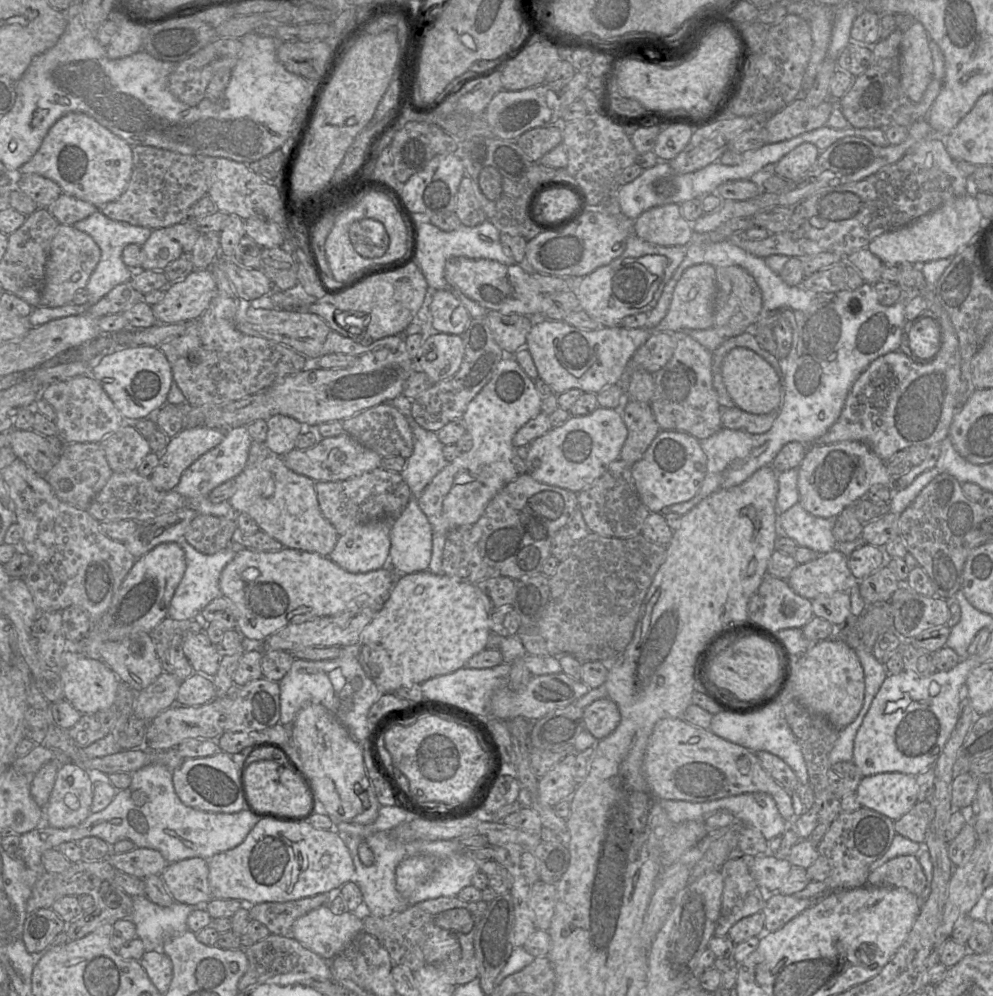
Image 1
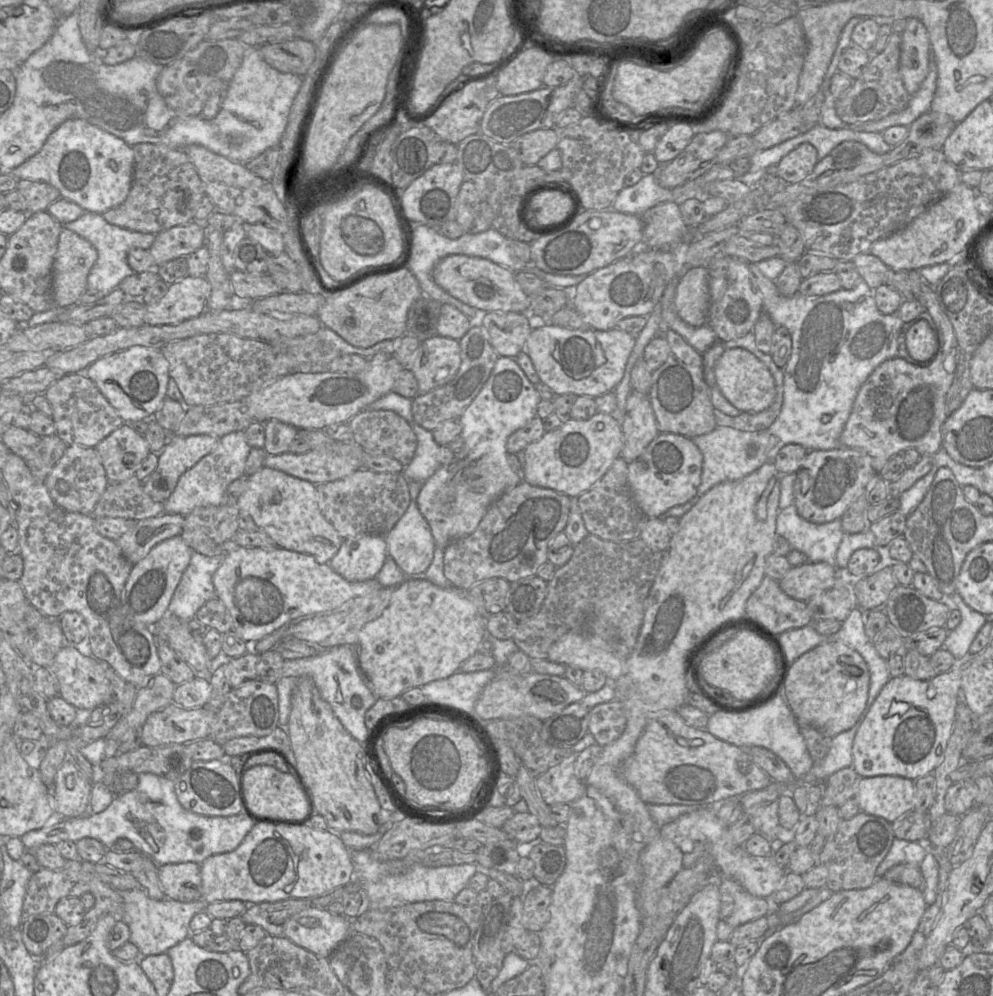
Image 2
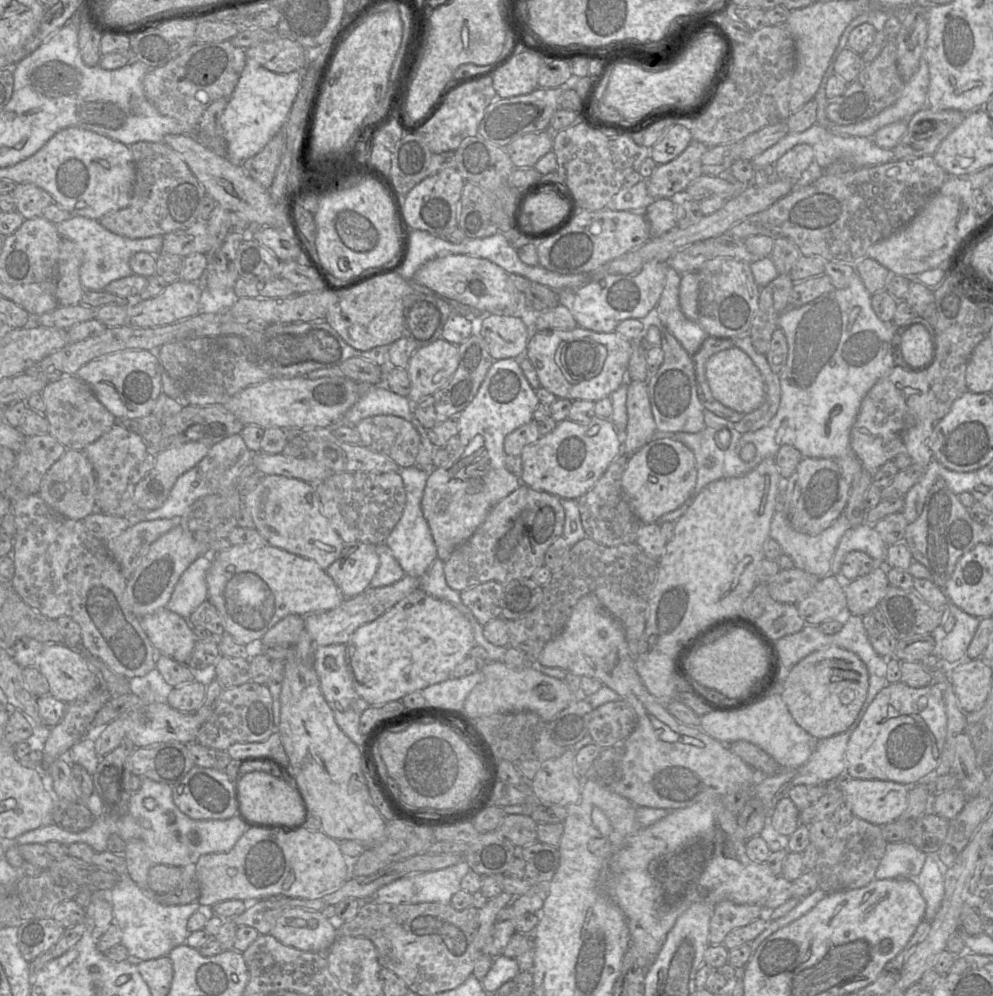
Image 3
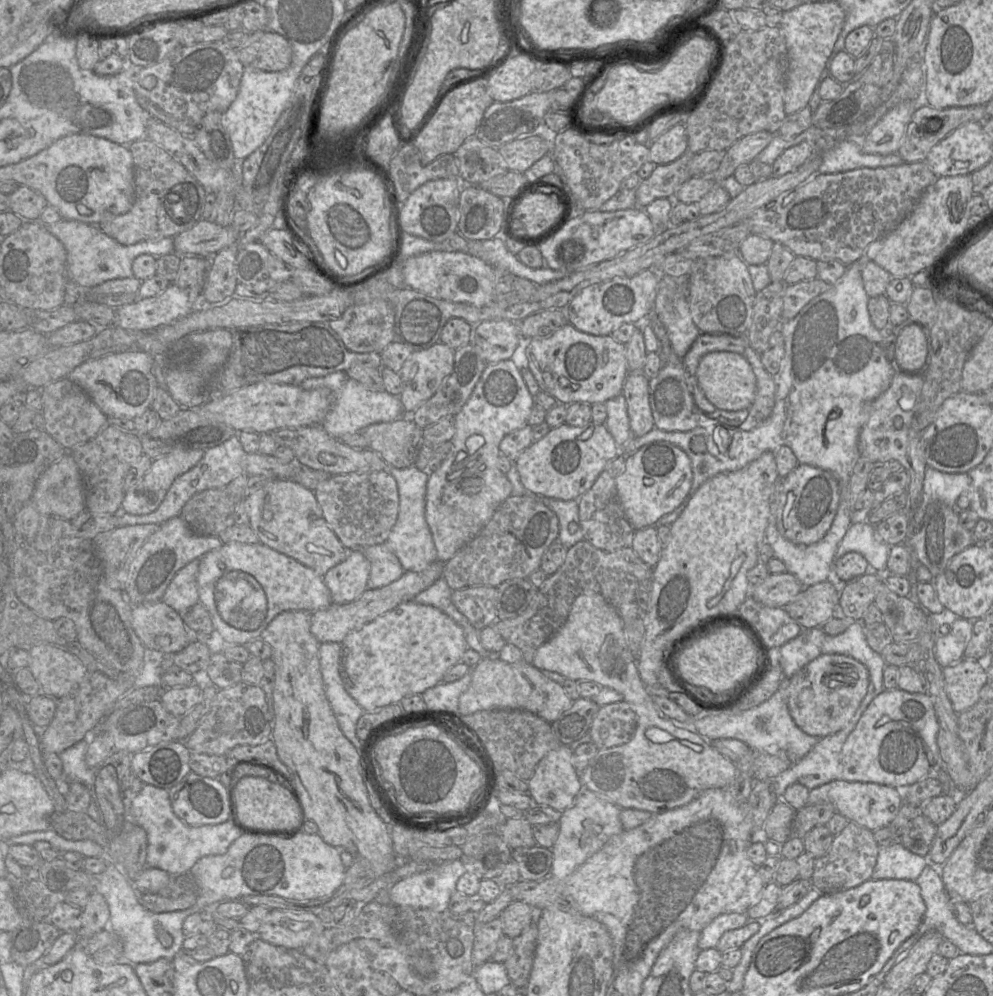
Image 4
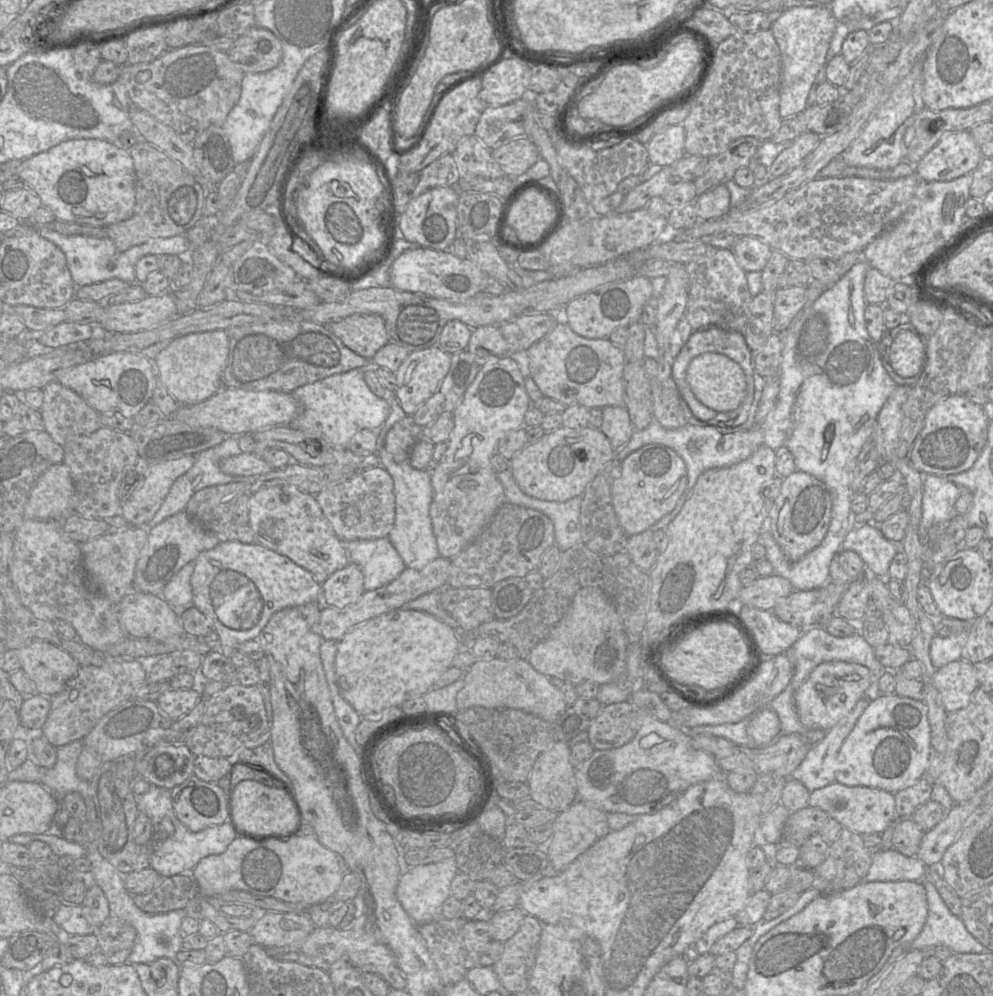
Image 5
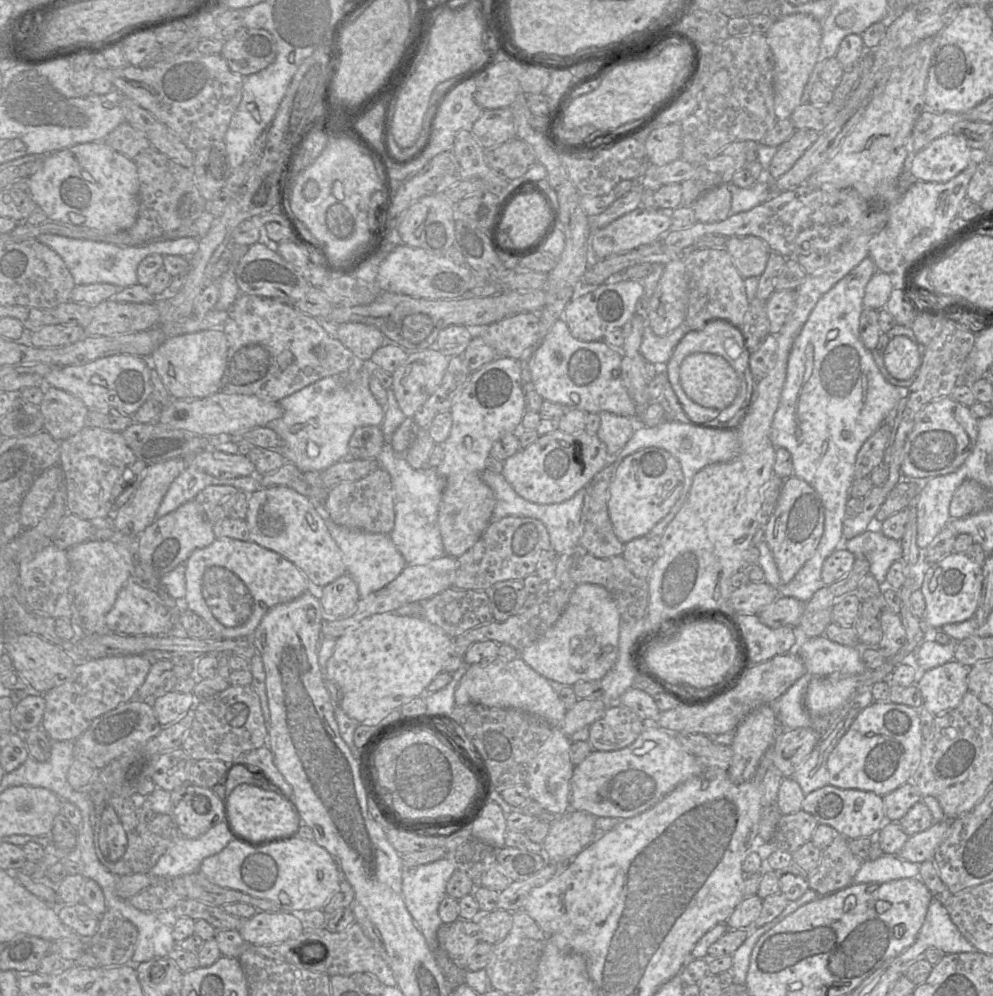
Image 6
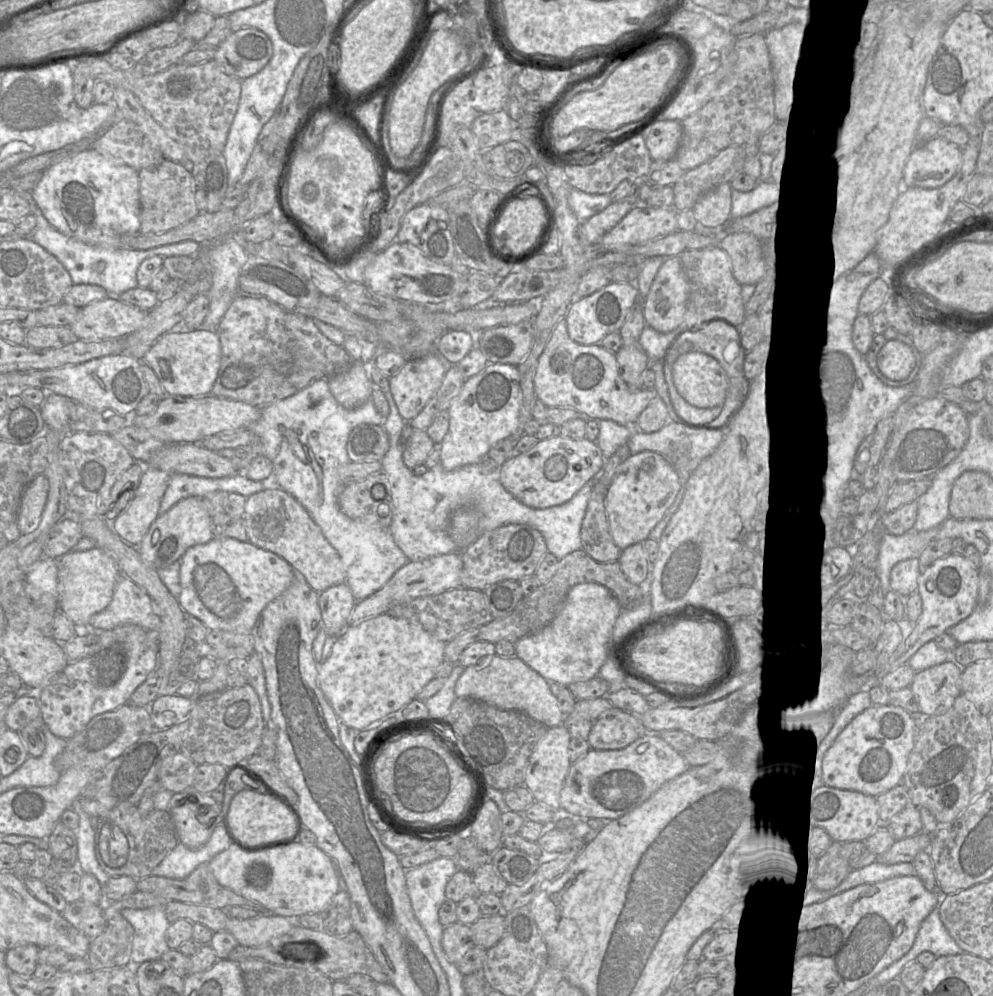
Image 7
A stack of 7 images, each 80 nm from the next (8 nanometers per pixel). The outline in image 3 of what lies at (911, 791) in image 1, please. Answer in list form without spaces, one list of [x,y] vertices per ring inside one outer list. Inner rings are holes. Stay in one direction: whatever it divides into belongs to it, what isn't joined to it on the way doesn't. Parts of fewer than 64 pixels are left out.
[[[842,777],[840,789],[844,804],[854,817],[871,824],[896,821],[907,806],[909,786],[886,780],[864,780]]]

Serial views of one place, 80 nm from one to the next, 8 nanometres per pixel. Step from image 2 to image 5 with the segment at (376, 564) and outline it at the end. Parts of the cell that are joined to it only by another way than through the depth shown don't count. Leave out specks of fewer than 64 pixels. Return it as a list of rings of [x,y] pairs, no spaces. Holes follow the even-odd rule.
[[[349,562],[322,584],[321,603],[335,608],[354,604],[364,593],[364,577],[358,565]]]

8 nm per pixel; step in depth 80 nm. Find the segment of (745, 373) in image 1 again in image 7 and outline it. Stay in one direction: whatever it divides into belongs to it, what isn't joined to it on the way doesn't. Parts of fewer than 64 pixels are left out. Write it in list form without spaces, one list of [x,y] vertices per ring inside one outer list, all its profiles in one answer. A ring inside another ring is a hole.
[[[702,352],[681,355],[672,367],[674,385],[681,397],[696,408],[724,404],[729,380],[718,361]]]

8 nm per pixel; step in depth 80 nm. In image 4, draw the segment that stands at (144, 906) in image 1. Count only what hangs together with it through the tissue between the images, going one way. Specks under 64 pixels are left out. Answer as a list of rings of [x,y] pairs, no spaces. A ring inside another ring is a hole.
[[[106,858],[106,869],[96,876],[96,892],[104,896],[107,901],[110,918],[109,929],[118,937],[122,946],[122,959],[127,962],[152,963],[160,958],[172,960],[183,951],[184,932],[182,925],[191,914],[201,911],[195,906],[186,910],[154,913],[144,908],[139,901],[139,893],[122,869]],[[164,929],[173,937],[173,944],[165,948],[160,943],[157,932]]]

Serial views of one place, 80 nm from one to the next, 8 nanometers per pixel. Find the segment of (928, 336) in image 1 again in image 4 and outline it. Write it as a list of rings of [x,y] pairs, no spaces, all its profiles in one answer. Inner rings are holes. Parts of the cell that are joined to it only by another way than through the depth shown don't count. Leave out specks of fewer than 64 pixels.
[[[912,323],[912,324],[911,324],[911,325],[909,325],[909,326],[907,326],[907,327],[906,327],[906,328],[904,328],[904,329],[903,329],[903,330],[902,330],[902,331],[900,331],[900,332],[899,332],[899,333],[898,333],[898,334],[897,334],[897,338],[896,338],[896,344],[895,344],[895,351],[894,351],[894,359],[893,359],[893,360],[892,360],[892,361],[890,361],[890,360],[889,360],[889,359],[888,359],[888,357],[887,357],[887,351],[888,351],[888,348],[887,348],[887,347],[885,347],[885,356],[886,356],[886,358],[887,358],[887,360],[888,360],[888,361],[889,361],[889,363],[890,363],[890,365],[891,365],[891,366],[892,366],[892,368],[893,368],[893,370],[894,370],[894,372],[895,372],[895,373],[901,373],[901,374],[907,374],[907,375],[917,375],[917,374],[922,374],[922,372],[923,372],[923,370],[924,370],[924,369],[925,369],[925,368],[926,368],[926,367],[925,367],[925,366],[926,366],[926,364],[927,364],[927,355],[928,355],[928,344],[927,344],[927,339],[926,339],[926,336],[925,336],[925,333],[924,333],[924,331],[923,331],[923,327],[922,327],[922,326],[921,326],[921,325],[918,325],[918,324],[915,324],[915,323]]]

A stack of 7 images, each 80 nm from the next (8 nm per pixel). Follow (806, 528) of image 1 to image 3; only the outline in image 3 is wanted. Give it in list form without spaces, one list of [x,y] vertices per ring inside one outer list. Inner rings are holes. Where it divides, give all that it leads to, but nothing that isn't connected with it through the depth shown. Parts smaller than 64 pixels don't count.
[[[777,510],[770,524],[769,537],[777,541],[783,554],[788,555],[793,563],[794,568],[801,569],[819,579],[830,575],[831,561],[836,552],[845,532],[850,528],[850,523],[847,520],[844,512],[825,530],[817,535],[809,535],[796,531],[788,522],[786,514],[783,510]]]

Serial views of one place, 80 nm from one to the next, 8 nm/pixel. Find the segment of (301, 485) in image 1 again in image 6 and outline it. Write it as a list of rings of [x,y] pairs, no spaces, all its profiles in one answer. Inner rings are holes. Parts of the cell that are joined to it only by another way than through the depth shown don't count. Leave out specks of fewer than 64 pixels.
[[[273,486],[249,494],[245,521],[251,541],[292,562],[308,578],[312,588],[322,588],[347,572],[343,554],[314,503],[292,488]]]

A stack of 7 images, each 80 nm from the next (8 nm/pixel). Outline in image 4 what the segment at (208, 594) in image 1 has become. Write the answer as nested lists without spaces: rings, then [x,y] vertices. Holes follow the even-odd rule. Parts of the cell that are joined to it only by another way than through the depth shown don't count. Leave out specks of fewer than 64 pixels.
[[[195,559],[180,569],[161,599],[181,615],[199,602],[197,586],[199,563],[200,560]]]

